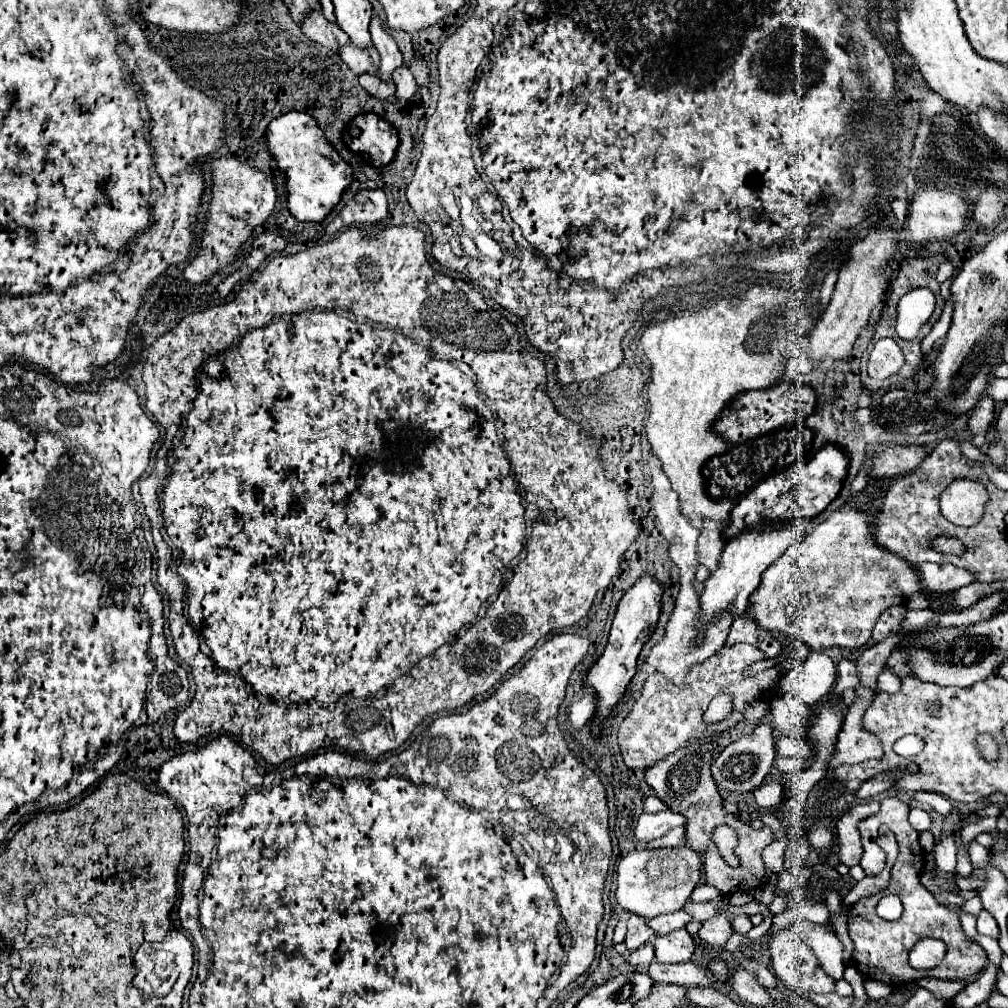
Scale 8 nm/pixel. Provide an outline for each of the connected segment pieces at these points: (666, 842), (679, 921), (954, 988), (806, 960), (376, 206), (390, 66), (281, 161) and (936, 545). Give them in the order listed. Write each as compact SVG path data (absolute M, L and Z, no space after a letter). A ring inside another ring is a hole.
M674 828L666 836L644 844L644 848L676 848L684 844L684 828Z
M678 910L674 914L662 914L658 918L652 918L650 922L646 922L656 936L664 936L664 934L670 934L674 930L680 930L684 928L692 918L684 912L684 910Z
M924 978L924 980L920 980L920 986L928 988L930 992L934 992L934 994L938 994L938 996L942 996L942 998L954 998L966 984L960 982L960 980L956 980L956 982L950 980L950 982L948 982L948 980Z
M792 925L772 940L770 960L776 978L784 986L802 988L804 992L834 992L834 980L822 970L810 946L794 934Z
M362 190L346 206L340 214L326 226L326 234L342 232L354 224L378 224L388 218L388 200L382 190Z
M372 16L370 22L370 34L372 34L372 42L380 54L380 78L382 80L390 80L392 72L402 64L402 54L398 50L396 40L386 32L386 28L382 26L382 20L378 16Z
M288 112L272 120L266 132L266 142L270 152L278 158L278 168L286 176L290 214L302 222L322 222L352 184L352 166L336 154L334 146L326 142L318 122L304 112Z
M938 536L938 538L932 540L932 550L940 552L940 554L956 554L956 556L962 556L966 552L966 546L962 546L962 542L958 542L956 538Z

